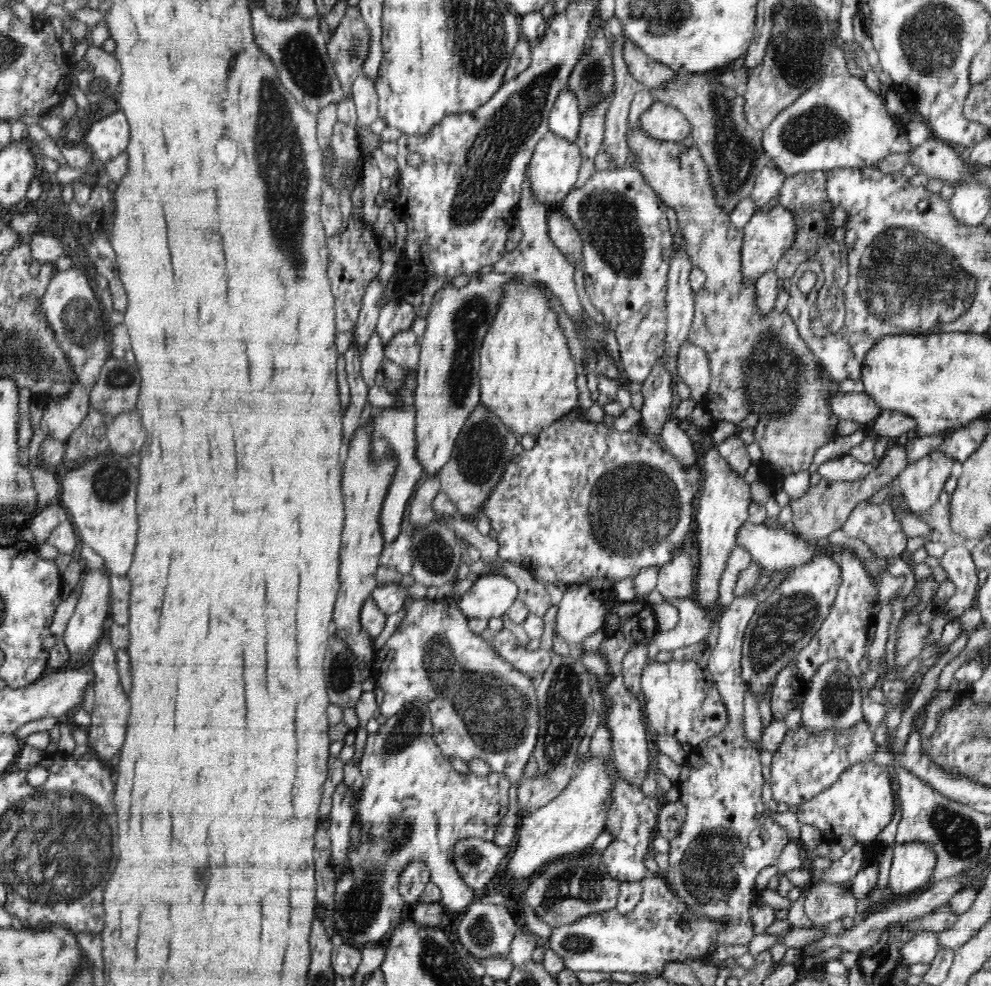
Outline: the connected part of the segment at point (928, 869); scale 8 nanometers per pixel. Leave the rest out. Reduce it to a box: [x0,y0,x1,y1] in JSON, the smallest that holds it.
[889,842,936,902]

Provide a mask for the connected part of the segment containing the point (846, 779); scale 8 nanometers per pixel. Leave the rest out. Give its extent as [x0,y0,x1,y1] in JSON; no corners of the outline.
[797,760,896,845]

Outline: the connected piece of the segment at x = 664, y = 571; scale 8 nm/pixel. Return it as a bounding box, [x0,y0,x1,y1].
[656,541,695,600]

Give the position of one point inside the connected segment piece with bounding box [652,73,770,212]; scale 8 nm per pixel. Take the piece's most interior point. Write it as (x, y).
(732, 150)

